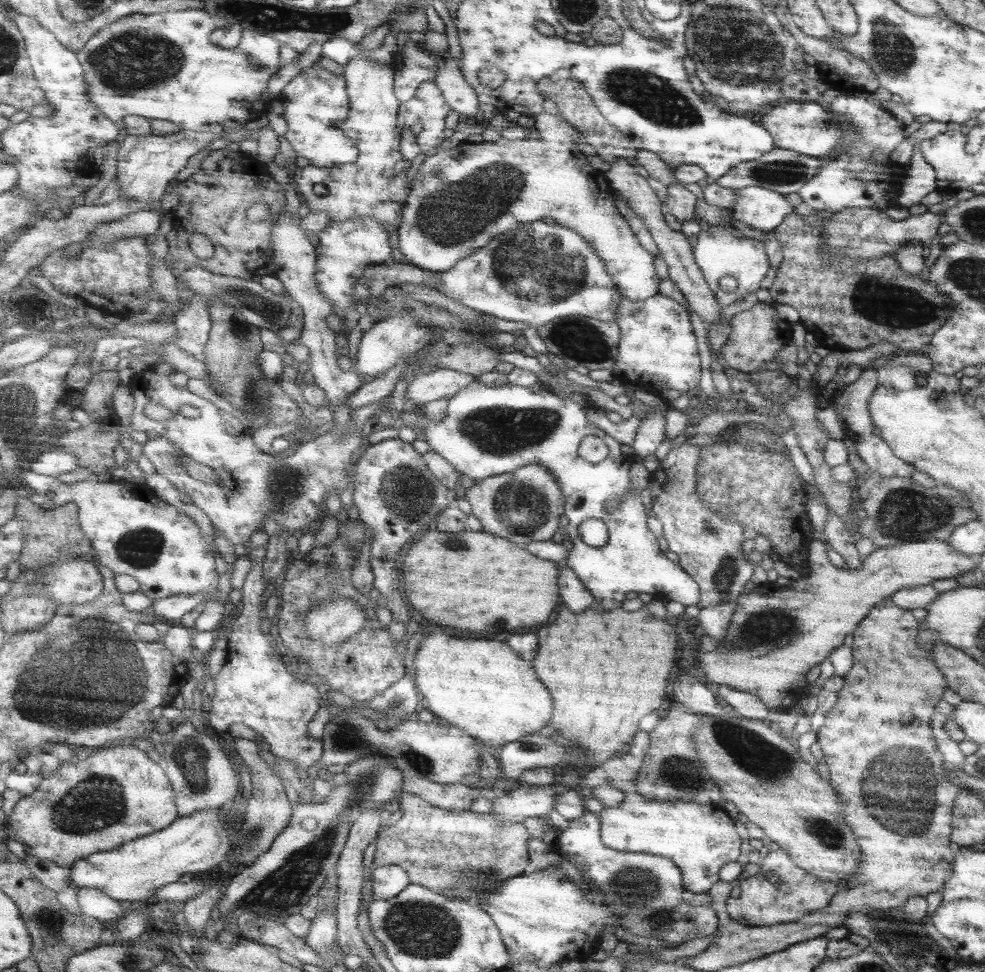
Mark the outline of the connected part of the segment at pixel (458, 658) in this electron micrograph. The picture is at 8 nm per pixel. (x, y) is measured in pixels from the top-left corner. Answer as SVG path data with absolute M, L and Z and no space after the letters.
M437 630L419 644L413 670L425 708L485 746L505 748L551 720L555 706L551 692L537 680L533 664L513 652L507 642L463 640Z

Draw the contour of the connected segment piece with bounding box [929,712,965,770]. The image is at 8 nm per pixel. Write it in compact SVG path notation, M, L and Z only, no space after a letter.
M933 712L929 720L931 720L929 726L933 728L933 738L937 742L937 752L941 754L941 760L943 760L943 768L945 770L959 770L965 756L963 756L959 744L953 742L943 730L943 724L947 722L947 716L941 714L941 712Z

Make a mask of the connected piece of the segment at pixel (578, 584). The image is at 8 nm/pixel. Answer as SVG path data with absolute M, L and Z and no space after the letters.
M565 564L561 570L561 600L565 602L565 606L569 606L571 612L585 612L595 602L593 594L587 590L585 582L581 582L577 572L567 568Z

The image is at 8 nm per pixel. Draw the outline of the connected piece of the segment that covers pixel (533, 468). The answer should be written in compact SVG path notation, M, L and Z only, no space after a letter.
M529 464L517 472L475 482L465 492L471 514L481 522L485 534L501 536L525 548L531 542L551 542L555 532L563 532L559 520L567 514L567 496L547 466Z

